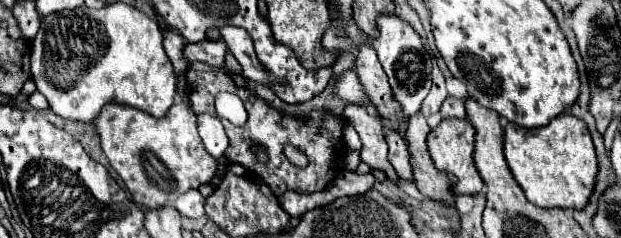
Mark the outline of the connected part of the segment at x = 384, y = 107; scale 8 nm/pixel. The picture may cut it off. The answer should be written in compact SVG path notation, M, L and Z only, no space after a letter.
M363 45L357 55L357 75L359 81L371 101L371 105L377 109L377 113L387 119L391 129L397 129L401 135L407 131L407 117L393 97L391 85L385 77L385 71L381 69L381 63L377 61L377 53L373 53L371 45Z

